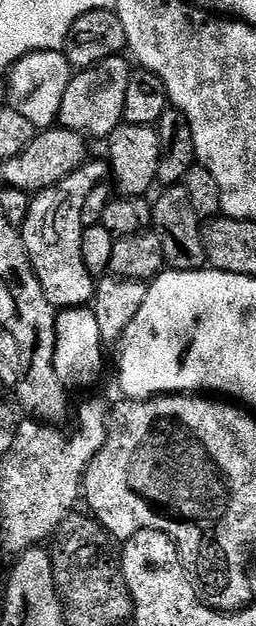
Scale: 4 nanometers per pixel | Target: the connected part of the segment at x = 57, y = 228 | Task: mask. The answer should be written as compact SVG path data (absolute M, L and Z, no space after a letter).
M87 171L70 173L60 185L54 185L52 189L43 190L47 197L40 193L34 194L29 203L34 205L35 209L26 206L25 213L31 216L31 221L25 217L22 218L21 232L25 247L31 245L31 252L28 253L31 260L33 271L45 291L45 299L55 306L56 310L76 309L79 306L90 306L95 299L96 278L91 276L91 272L85 267L85 259L81 255L81 243L83 242L83 230L85 220L83 221L83 204L87 201L87 188L91 185L91 177Z

